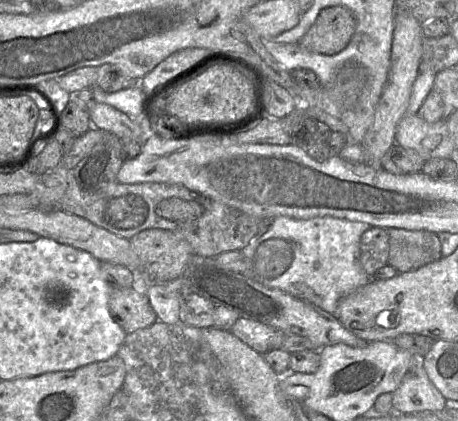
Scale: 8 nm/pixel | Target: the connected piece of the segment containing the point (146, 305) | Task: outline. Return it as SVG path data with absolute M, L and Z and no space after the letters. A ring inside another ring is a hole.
M113 288L109 298L109 311L116 323L129 334L158 321L145 294L145 288Z

